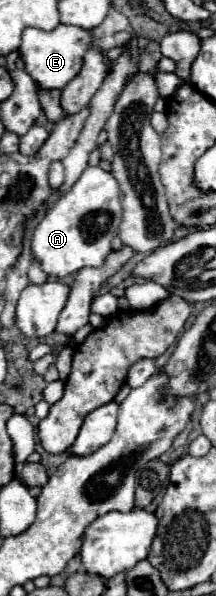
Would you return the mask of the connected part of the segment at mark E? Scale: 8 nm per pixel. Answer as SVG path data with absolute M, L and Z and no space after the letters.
M58 24L54 30L38 30L38 28L26 28L22 34L20 44L20 58L24 60L26 72L42 90L62 90L82 68L84 52L90 48L92 36L88 30L82 30L78 26Z

